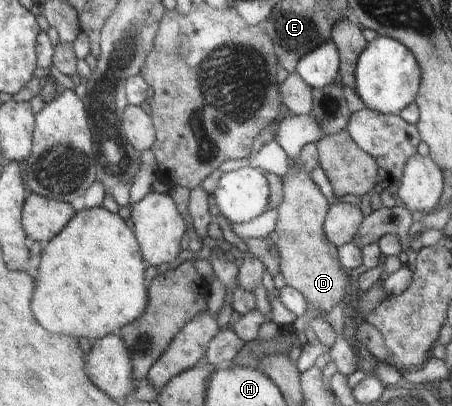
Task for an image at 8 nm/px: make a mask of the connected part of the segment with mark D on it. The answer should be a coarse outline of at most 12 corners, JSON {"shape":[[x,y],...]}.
{"shape":[[299,168],[282,179],[273,236],[306,316],[348,294],[323,224],[330,202]]}

